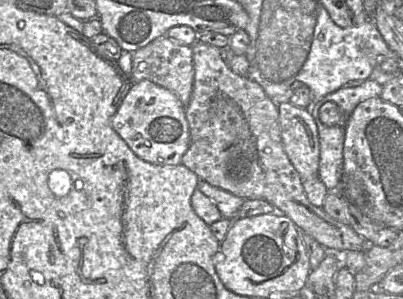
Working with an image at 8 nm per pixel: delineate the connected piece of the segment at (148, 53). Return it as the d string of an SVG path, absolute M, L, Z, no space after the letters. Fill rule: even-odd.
M166 35L161 36L132 53L132 69L129 77L132 83L149 80L168 89L186 107L193 90L194 66L192 47L173 41Z

